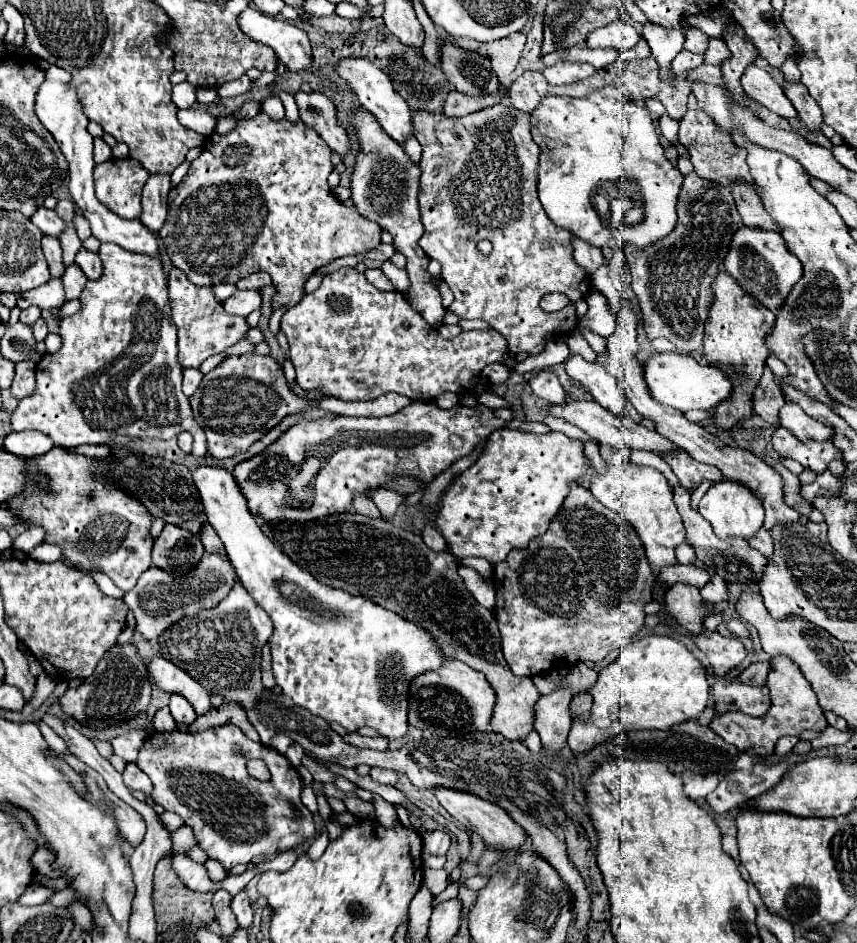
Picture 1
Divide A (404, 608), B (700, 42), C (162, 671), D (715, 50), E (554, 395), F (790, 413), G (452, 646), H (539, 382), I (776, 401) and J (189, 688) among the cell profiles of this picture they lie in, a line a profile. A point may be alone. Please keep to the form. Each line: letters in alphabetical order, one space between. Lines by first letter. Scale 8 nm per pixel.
A G
B
C J
D
E H
F
I

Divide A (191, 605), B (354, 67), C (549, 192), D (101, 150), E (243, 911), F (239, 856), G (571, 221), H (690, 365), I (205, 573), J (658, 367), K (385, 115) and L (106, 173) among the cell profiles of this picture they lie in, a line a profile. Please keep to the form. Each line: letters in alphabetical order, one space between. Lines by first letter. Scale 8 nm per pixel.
A I
B K
C G
D
E
F
H J
L

